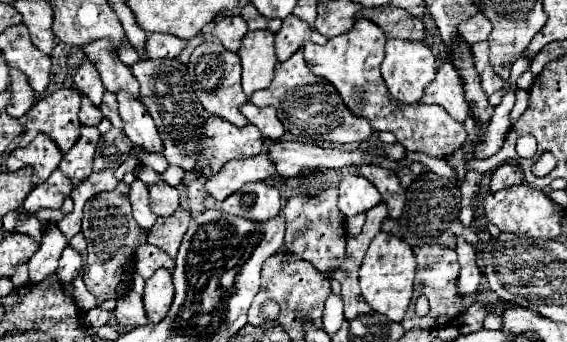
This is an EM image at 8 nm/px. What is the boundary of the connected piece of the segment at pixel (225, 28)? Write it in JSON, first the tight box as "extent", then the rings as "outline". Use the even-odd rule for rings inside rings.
{"extent":[213,16,247,52],"outline":[[[241,16],[221,18],[213,26],[213,36],[231,52],[239,50],[241,40],[243,40],[245,34],[247,34],[247,24],[241,20]]]}

